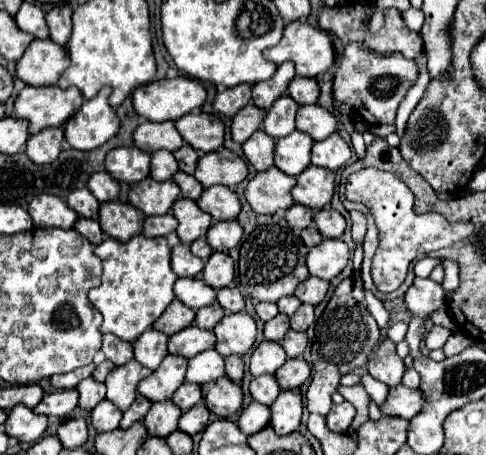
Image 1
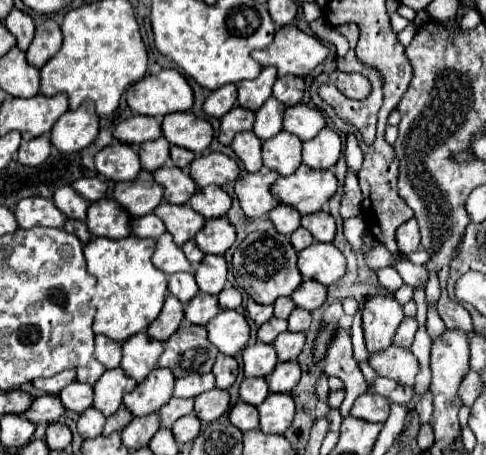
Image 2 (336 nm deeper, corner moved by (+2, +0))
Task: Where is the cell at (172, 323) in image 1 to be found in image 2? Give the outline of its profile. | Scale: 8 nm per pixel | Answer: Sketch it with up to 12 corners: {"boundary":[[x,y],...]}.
{"boundary":[[168,294],[160,316],[148,326],[164,342],[184,320],[184,304]]}

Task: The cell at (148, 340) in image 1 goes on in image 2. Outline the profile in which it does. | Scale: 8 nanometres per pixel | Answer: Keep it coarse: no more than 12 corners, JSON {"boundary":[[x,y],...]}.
{"boundary":[[146,332],[122,346],[122,370],[142,382],[156,368],[162,342]]}

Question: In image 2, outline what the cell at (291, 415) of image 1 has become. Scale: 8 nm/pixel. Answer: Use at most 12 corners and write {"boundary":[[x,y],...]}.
{"boundary":[[268,394],[258,406],[260,430],[284,434],[296,406],[290,394]]}

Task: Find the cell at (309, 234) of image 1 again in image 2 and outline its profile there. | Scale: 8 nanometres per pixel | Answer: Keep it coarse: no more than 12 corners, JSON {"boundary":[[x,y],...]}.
{"boundary":[[306,228],[292,234],[292,244],[300,252],[308,248],[314,238]]}

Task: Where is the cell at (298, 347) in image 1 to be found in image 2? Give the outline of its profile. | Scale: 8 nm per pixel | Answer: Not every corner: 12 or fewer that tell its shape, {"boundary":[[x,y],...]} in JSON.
{"boundary":[[282,332],[272,344],[278,360],[296,360],[304,348],[302,332]]}

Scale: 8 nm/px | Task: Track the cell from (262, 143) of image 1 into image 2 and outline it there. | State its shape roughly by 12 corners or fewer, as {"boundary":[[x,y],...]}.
{"boundary":[[240,132],[232,150],[248,172],[262,168],[260,144],[254,132]]}

